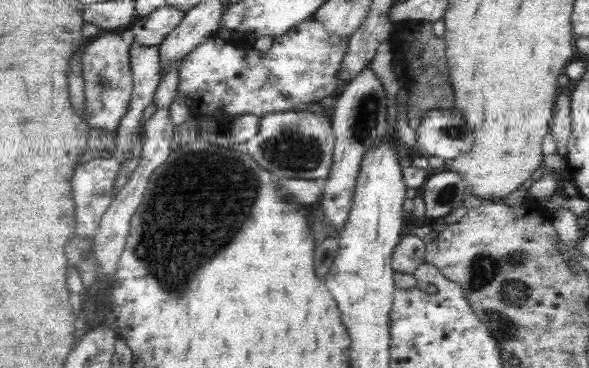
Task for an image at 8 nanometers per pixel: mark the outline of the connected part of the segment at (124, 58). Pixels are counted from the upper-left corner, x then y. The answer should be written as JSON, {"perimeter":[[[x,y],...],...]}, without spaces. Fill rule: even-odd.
{"perimeter":[[[101,32],[91,39],[81,56],[84,80],[83,119],[93,128],[118,129],[119,121],[126,116],[134,86],[130,63],[130,45],[126,44],[119,32]]]}

